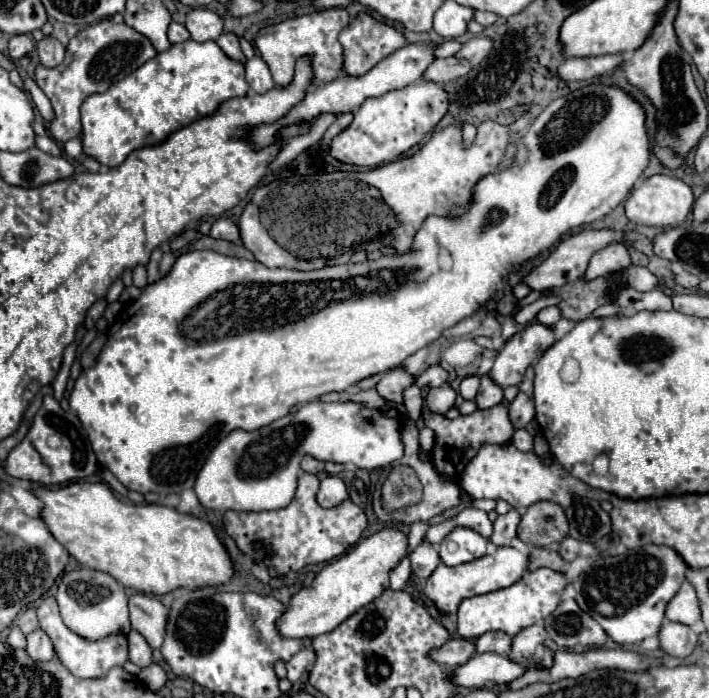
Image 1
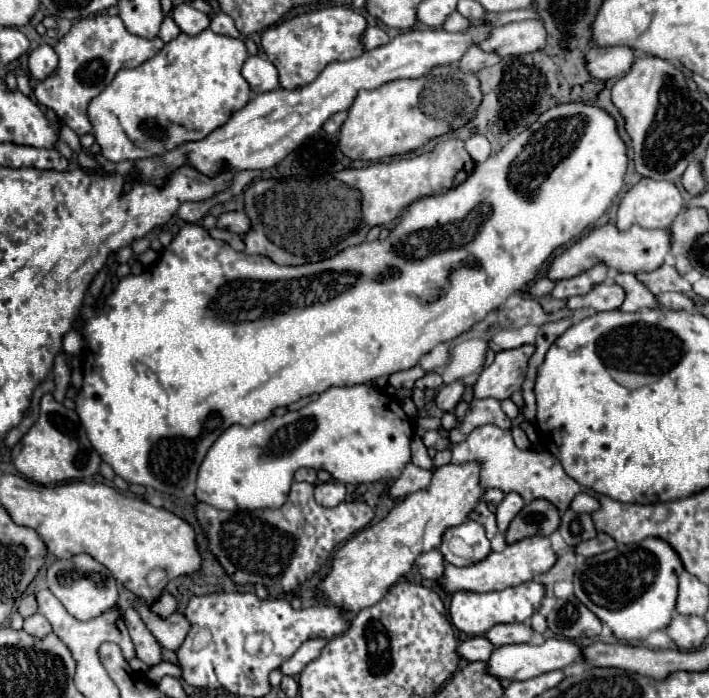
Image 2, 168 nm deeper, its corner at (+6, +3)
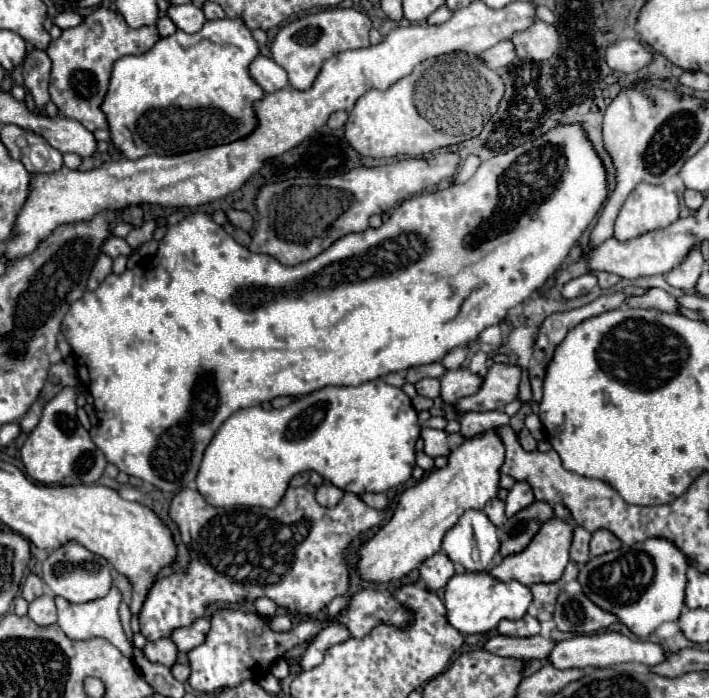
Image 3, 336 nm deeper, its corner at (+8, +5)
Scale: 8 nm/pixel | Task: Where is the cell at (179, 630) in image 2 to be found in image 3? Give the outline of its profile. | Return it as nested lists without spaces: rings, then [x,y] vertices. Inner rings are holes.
[[[201,617],[201,619],[197,619],[189,627],[173,629],[171,631],[171,641],[177,645],[177,649],[181,653],[187,653],[189,649],[197,647],[203,641],[203,637],[205,637],[207,631],[209,631],[209,619],[207,617]]]

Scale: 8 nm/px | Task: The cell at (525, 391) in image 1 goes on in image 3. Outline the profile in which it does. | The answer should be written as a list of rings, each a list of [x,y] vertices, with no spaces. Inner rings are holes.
[[[629,287],[629,289],[619,291],[619,293],[615,293],[615,295],[599,297],[599,299],[595,299],[595,301],[591,301],[591,303],[579,307],[579,309],[571,309],[571,311],[565,311],[565,313],[553,313],[553,315],[549,315],[549,317],[543,321],[543,325],[539,327],[539,335],[537,335],[535,351],[533,351],[533,357],[531,357],[529,367],[527,367],[527,371],[529,371],[529,379],[531,379],[533,399],[535,399],[535,401],[541,401],[541,395],[543,395],[541,385],[543,385],[543,377],[545,377],[545,367],[547,367],[547,363],[551,361],[555,347],[565,339],[565,335],[567,335],[569,329],[573,329],[577,323],[581,323],[581,321],[585,321],[585,319],[589,319],[589,317],[595,317],[595,315],[599,315],[599,313],[605,313],[605,311],[611,311],[611,309],[621,307],[621,305],[623,305],[623,299],[625,299],[627,295],[641,295],[641,293],[645,293],[645,289],[633,289],[633,287]]]

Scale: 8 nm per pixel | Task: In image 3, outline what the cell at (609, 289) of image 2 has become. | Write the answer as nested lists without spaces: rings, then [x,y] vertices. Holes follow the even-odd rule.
[[[647,289],[643,295],[629,295],[623,303],[625,307],[641,307],[641,309],[657,309],[657,311],[669,311],[675,313],[679,303],[673,295],[669,295],[663,289]]]

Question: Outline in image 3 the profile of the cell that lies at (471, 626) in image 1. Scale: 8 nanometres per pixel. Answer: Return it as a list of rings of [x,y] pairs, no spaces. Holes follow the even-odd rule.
[[[487,573],[453,575],[445,587],[445,607],[449,623],[461,633],[487,633],[493,631],[501,619],[519,619],[527,613],[533,601],[531,589],[519,581],[501,583]]]

